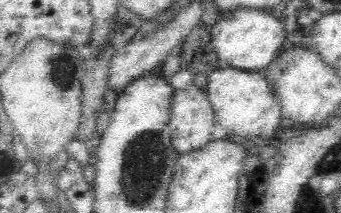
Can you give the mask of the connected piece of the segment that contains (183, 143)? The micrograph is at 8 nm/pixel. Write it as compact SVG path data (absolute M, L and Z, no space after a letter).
M199 85L175 90L171 98L168 127L179 156L208 145L219 134L209 98Z

